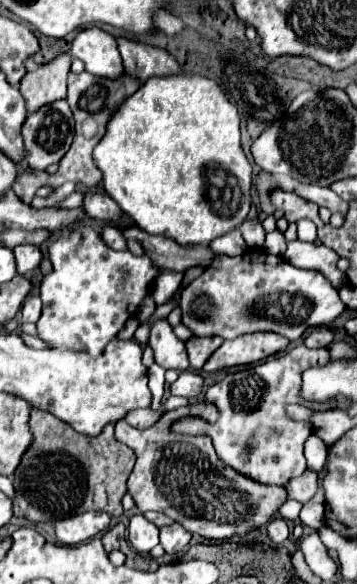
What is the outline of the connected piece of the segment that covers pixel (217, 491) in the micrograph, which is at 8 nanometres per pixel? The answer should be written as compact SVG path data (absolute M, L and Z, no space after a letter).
M205 402L177 408L165 412L157 424L145 430L137 430L125 420L115 424L115 438L121 444L127 444L137 456L127 488L139 510L165 512L189 532L209 540L247 536L253 528L269 522L277 508L287 500L285 490L281 486L263 486L225 466L217 458L209 436L173 432L171 424L185 416L197 416L213 424L217 420L217 408Z

